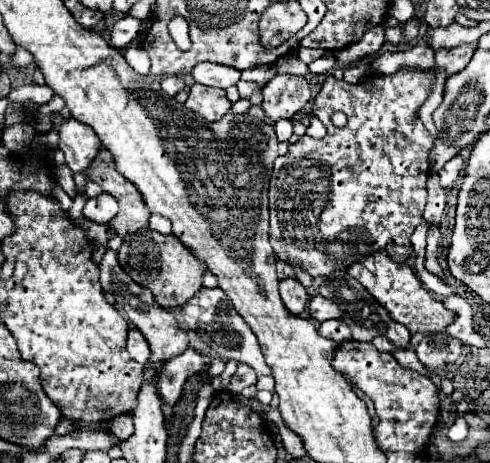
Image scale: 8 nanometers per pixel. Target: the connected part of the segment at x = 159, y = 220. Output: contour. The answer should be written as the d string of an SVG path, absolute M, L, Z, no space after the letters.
M151 215L149 229L155 229L159 233L171 233L171 223L165 217L161 217L161 215Z

